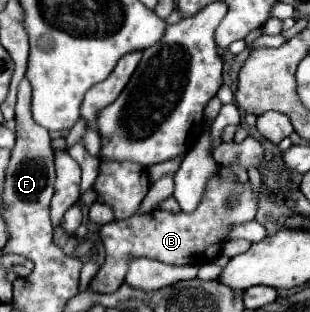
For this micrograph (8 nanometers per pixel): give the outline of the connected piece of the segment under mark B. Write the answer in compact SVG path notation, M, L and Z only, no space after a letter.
M214 176L204 192L200 206L192 214L172 214L166 210L152 210L146 214L134 214L122 222L108 222L100 228L100 240L106 248L106 260L90 282L92 292L114 292L128 272L128 264L134 258L152 258L164 264L208 264L220 252L226 230L232 222L248 222L256 214L256 198L250 184L222 182Z

